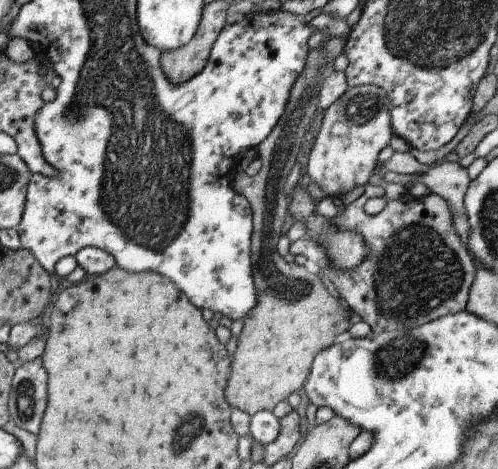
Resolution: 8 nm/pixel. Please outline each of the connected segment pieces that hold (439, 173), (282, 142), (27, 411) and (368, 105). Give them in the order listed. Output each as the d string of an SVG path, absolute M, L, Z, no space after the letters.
M458 161L436 162L435 164L431 164L430 167L431 168L429 168L427 172L420 174L421 182L423 182L431 193L435 193L446 200L446 203L450 206L450 211L452 212L454 229L466 248L466 240L468 239L468 224L464 218L463 197L470 181L467 177L466 168L461 167Z
M327 27L316 30L302 73L297 75L289 91L282 116L255 148L260 162L258 173L247 176L237 172L229 182L230 188L247 199L252 212L249 256L256 305L243 318L224 397L231 409L237 408L250 416L257 411L273 410L277 402L302 387L314 356L344 337L350 326L351 312L344 300L322 282L321 276L309 273L303 266L285 262L275 250L280 225L286 215L285 178L317 111L317 92L333 71L333 60L344 52L346 41L326 35L326 32Z
M41 356L15 366L7 406L10 421L19 430L37 434L45 410L46 382Z
M371 84L348 86L345 92L324 110L321 127L310 148L305 170L310 180L323 191L325 197L338 197L367 183L369 176L376 172L379 151L389 144L391 135L386 92Z

